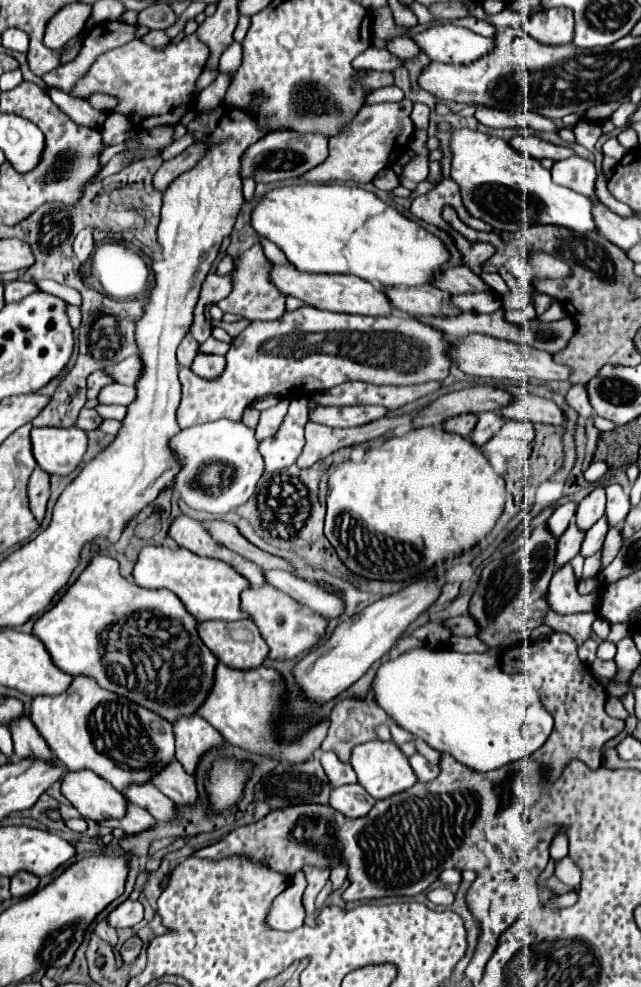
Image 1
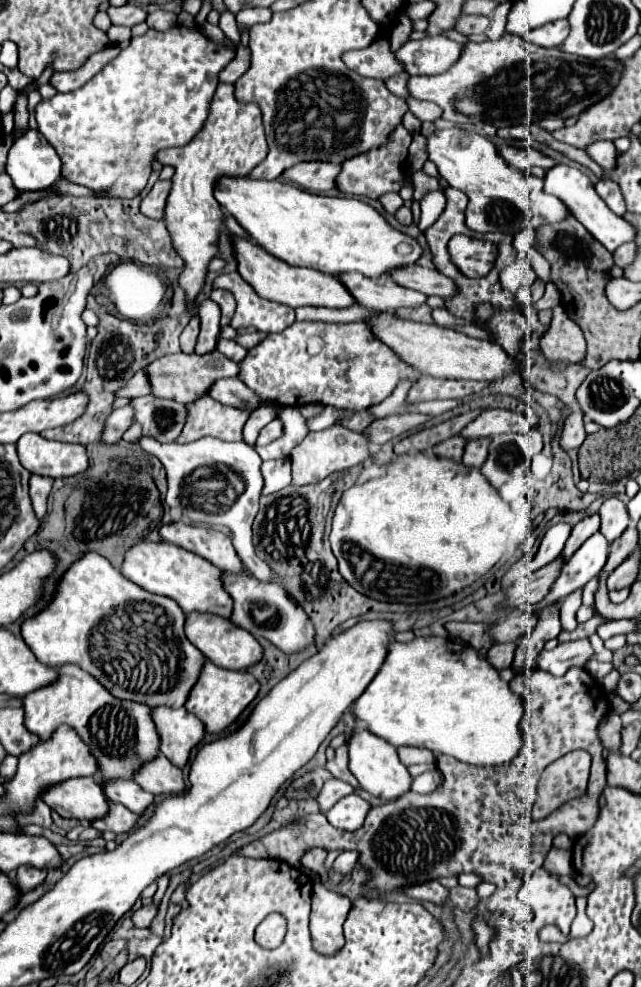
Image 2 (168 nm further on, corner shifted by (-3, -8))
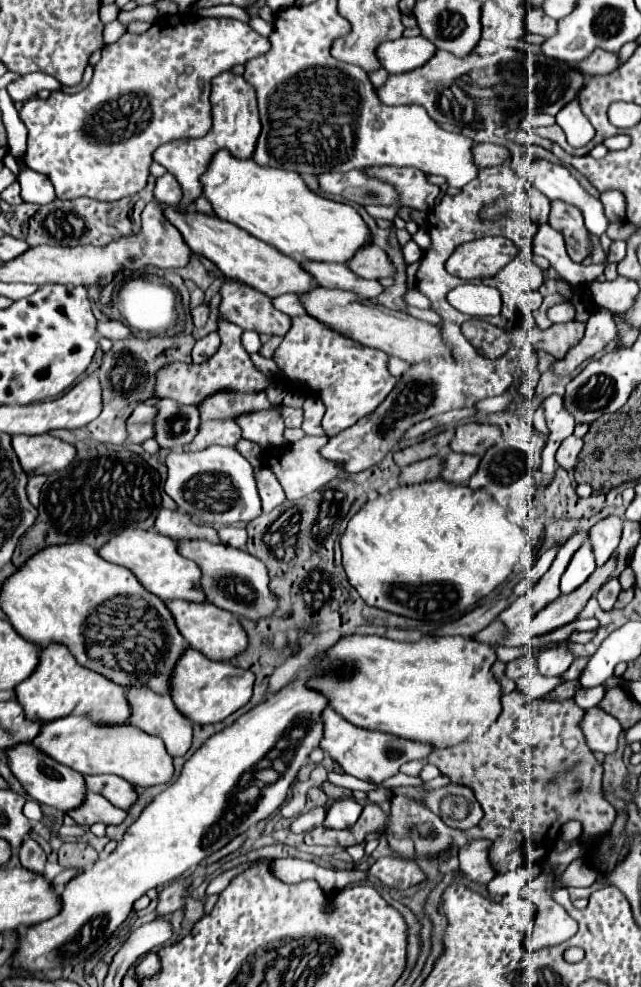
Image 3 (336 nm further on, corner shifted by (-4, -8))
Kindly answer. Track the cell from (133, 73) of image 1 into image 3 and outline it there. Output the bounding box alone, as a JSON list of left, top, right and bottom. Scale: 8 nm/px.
[20,15,270,201]

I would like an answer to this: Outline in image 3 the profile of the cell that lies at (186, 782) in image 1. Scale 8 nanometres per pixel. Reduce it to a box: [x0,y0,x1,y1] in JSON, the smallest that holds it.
[32,717,174,787]

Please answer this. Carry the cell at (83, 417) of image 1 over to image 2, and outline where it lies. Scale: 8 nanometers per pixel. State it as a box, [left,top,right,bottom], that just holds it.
[103,405,135,443]

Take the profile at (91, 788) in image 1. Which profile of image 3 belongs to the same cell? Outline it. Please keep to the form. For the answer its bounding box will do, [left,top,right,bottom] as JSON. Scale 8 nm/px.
[6,743,88,813]

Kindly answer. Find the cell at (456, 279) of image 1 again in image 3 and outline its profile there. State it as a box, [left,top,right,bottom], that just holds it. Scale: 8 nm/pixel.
[348,245,396,279]

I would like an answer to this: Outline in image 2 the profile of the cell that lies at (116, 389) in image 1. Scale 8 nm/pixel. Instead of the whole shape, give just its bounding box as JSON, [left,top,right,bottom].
[133,395,187,443]

